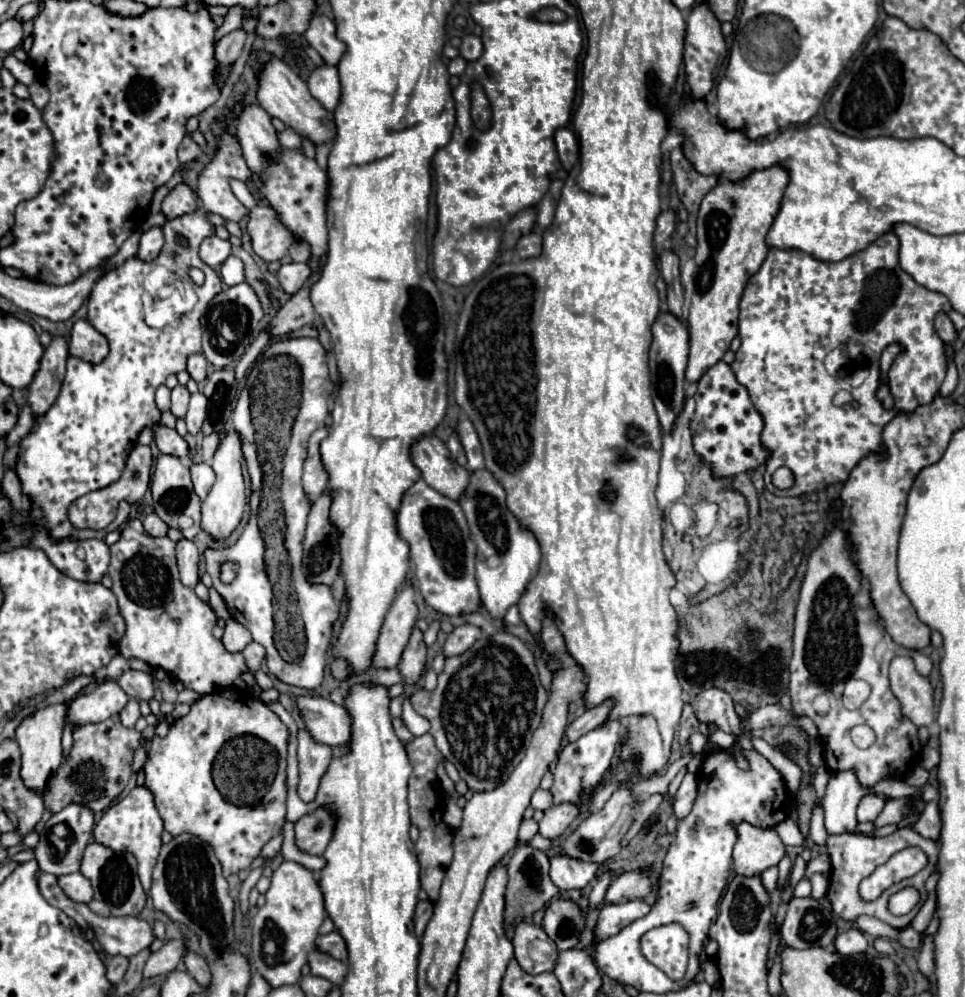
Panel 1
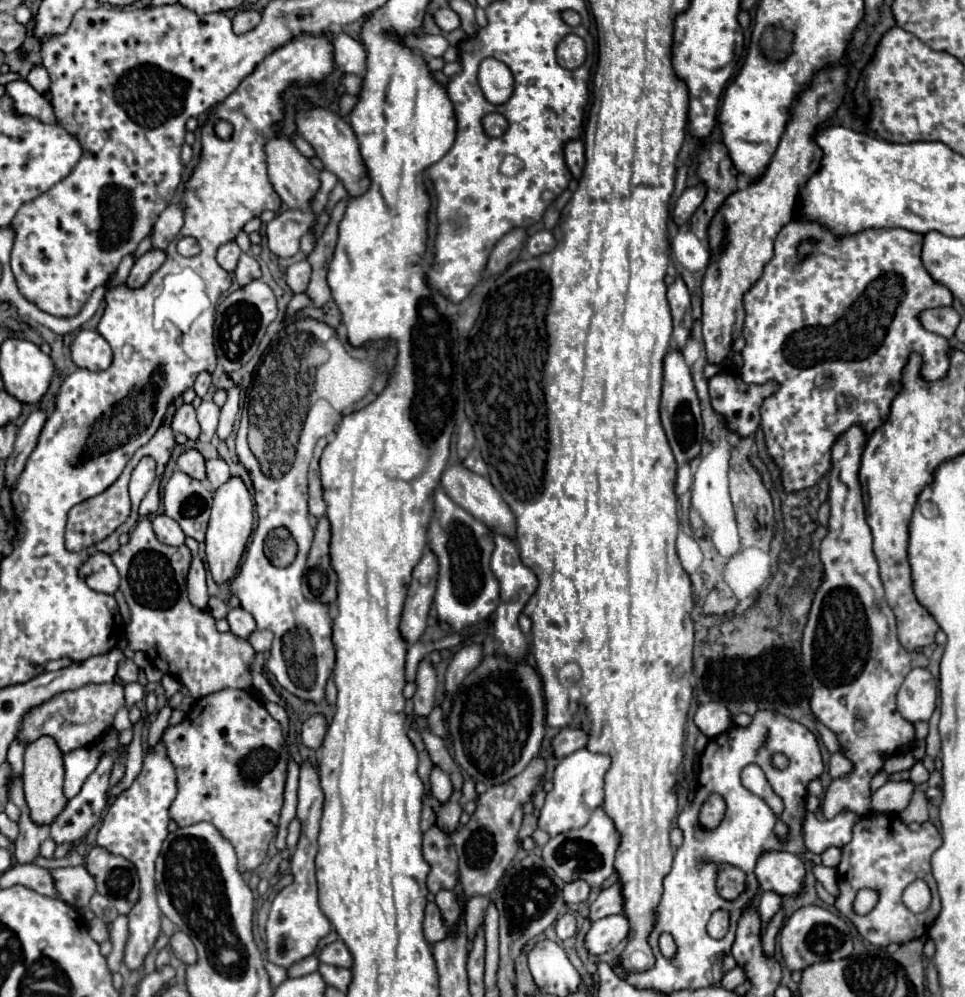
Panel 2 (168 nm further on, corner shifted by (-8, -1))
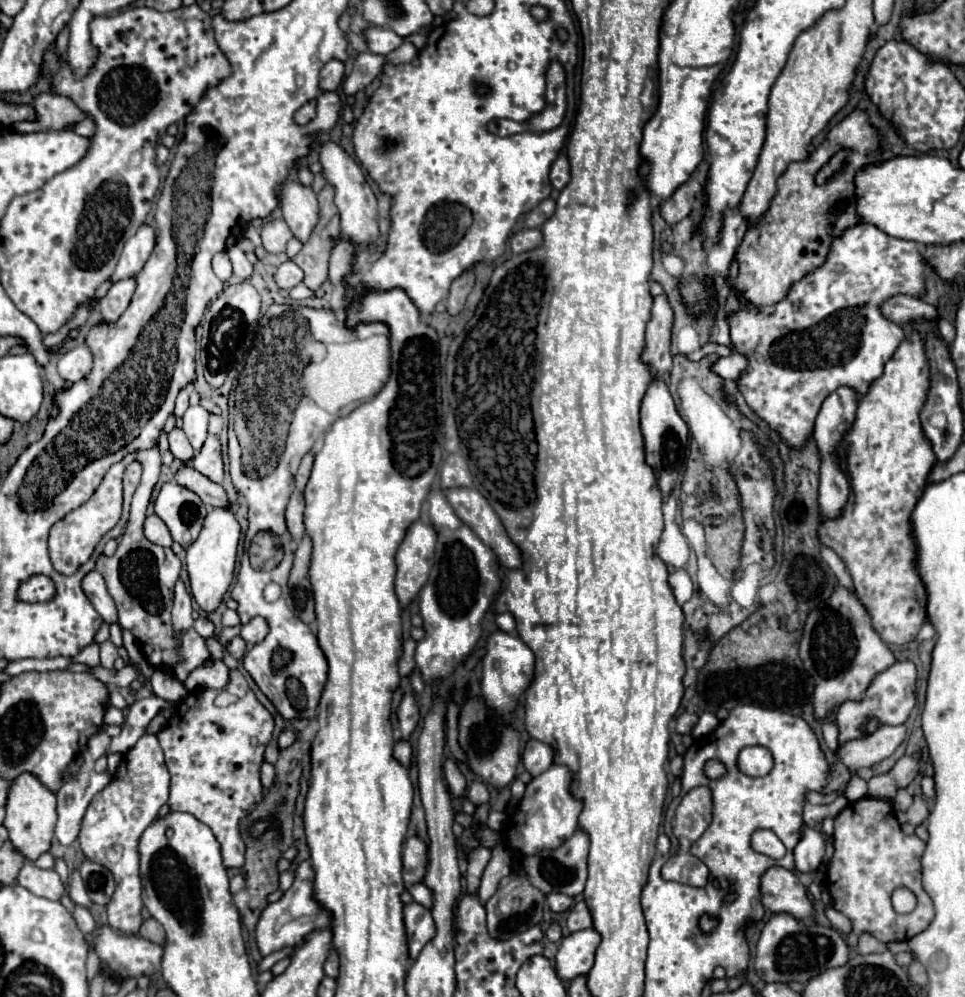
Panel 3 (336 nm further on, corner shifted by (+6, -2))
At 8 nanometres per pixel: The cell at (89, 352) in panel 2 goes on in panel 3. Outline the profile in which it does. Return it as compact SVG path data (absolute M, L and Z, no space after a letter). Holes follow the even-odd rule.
M78 344L68 352L62 352L58 358L58 372L68 382L74 384L92 370L92 354L86 344Z

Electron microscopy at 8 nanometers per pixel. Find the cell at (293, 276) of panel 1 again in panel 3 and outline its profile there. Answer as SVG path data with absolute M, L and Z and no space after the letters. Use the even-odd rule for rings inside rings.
M288 260L288 262L284 262L284 264L278 266L274 278L276 278L276 284L278 284L280 288L290 290L290 288L294 288L296 284L302 282L304 272L302 272L302 270L292 262L292 260Z

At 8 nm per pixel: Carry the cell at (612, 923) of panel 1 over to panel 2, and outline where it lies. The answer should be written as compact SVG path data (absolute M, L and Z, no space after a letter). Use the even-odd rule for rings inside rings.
M624 915L616 917L602 917L594 921L590 931L586 933L586 949L590 955L602 955L612 951L620 941L624 941L630 933L628 919Z

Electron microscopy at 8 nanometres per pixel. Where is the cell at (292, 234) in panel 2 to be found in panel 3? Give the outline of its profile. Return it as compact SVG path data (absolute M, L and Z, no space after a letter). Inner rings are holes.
M276 218L276 220L270 220L264 224L260 236L262 236L264 248L272 254L278 254L278 252L286 250L286 242L292 238L292 232L282 218Z

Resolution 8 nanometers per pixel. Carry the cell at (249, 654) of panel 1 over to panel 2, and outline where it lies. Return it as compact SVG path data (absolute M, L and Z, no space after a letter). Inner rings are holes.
M254 631L248 641L254 647L254 651L266 653L270 649L270 645L272 645L272 633L270 631Z

